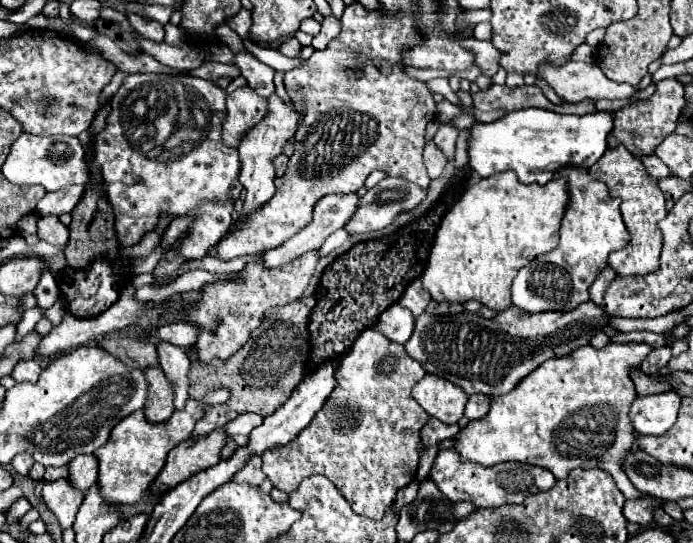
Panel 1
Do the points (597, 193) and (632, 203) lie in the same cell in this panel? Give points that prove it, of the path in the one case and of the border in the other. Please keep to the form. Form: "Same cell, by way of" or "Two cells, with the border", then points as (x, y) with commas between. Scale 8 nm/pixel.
Two cells, with the border (589, 169), (591, 178), (604, 182), (607, 185), (609, 194), (613, 198), (620, 198), (622, 200), (620, 211), (630, 234), (629, 243)

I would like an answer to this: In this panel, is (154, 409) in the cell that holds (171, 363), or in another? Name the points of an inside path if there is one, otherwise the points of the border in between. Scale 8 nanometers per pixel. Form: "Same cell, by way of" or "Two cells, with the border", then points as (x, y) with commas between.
Two cells, with the border (160, 367), (162, 368), (164, 375), (167, 377), (168, 383), (172, 384), (175, 410)

